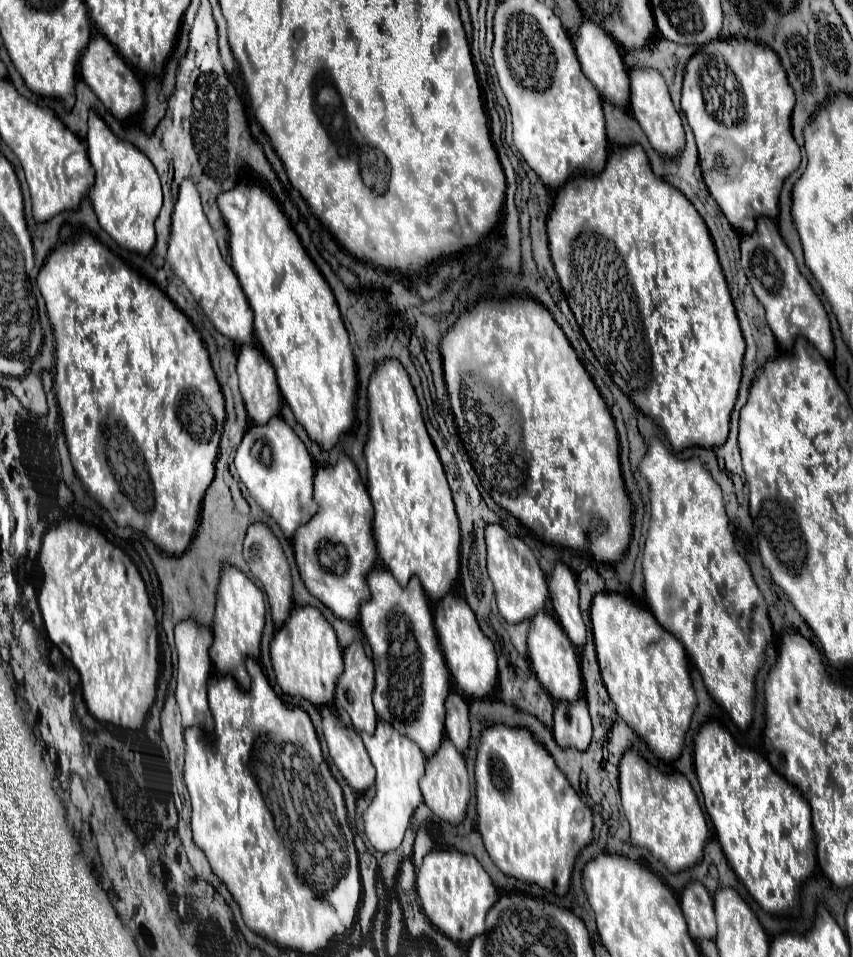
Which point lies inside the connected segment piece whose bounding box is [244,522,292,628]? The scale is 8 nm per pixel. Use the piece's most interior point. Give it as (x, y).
(262, 551)

